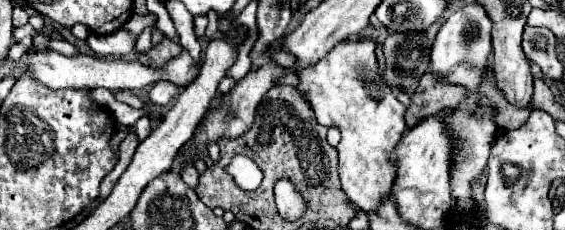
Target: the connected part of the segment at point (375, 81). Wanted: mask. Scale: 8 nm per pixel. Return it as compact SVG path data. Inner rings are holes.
M360 39L360 41L348 41L332 49L318 65L312 65L310 69L296 69L296 75L300 77L298 87L302 93L308 93L308 101L314 107L316 119L320 125L336 127L342 133L342 143L338 143L338 159L340 159L340 181L342 191L346 197L362 211L376 213L378 207L386 197L392 197L392 187L398 171L398 163L392 161L392 153L396 151L396 145L400 143L402 135L408 131L406 127L406 107L392 95L392 89L382 81L376 65L374 55L376 43L372 39Z

